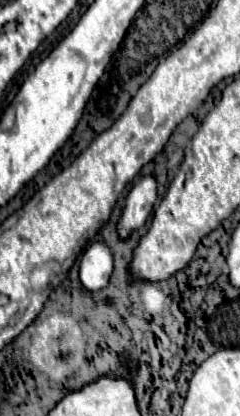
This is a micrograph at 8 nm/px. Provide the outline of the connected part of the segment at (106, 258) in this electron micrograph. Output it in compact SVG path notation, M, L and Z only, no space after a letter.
M103 241L91 243L81 255L79 279L87 291L99 291L107 285L113 271L113 253Z

